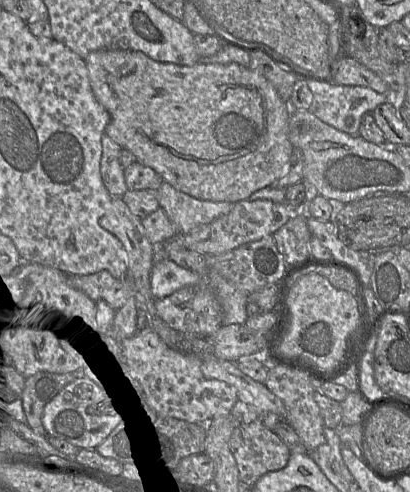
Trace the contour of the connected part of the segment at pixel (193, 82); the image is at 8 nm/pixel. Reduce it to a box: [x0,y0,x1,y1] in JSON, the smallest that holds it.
[85,49,295,203]

